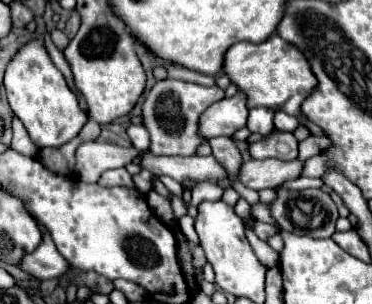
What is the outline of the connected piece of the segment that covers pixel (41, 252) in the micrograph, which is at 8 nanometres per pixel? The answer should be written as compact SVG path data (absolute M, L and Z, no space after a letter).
M39 225L41 233L43 233L43 241L41 245L31 253L25 255L25 259L21 261L21 269L35 275L37 279L59 279L61 275L65 275L69 271L69 263L65 261L63 255L59 255L55 243L51 241L49 233L43 231L43 227Z

